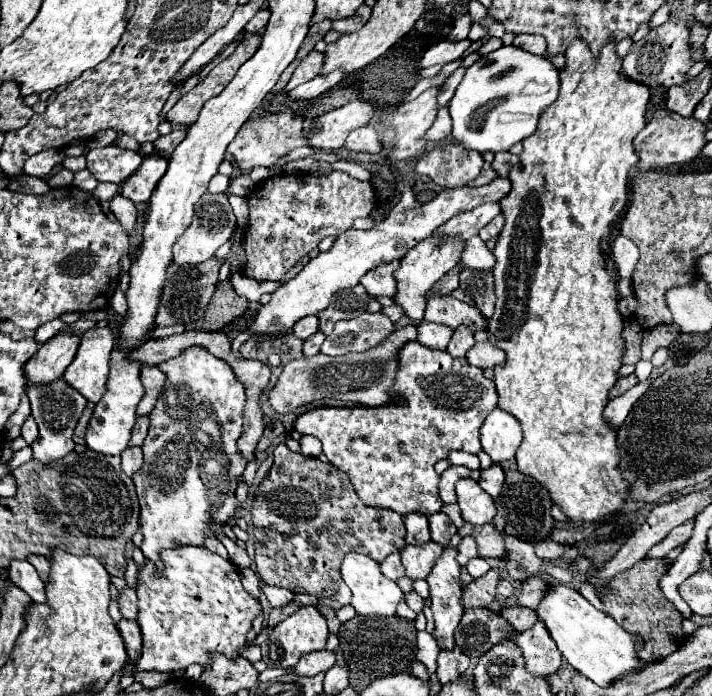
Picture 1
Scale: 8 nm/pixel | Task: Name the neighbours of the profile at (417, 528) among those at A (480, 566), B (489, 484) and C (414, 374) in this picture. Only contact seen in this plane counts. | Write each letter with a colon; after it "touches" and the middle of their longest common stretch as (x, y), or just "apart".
A: apart
B: apart
C: touches (417, 512)

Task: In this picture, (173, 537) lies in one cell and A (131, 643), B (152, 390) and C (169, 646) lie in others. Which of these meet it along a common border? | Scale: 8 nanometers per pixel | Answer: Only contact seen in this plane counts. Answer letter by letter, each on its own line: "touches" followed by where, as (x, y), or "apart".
A: apart
B: touches (160, 390)
C: touches (168, 548)

